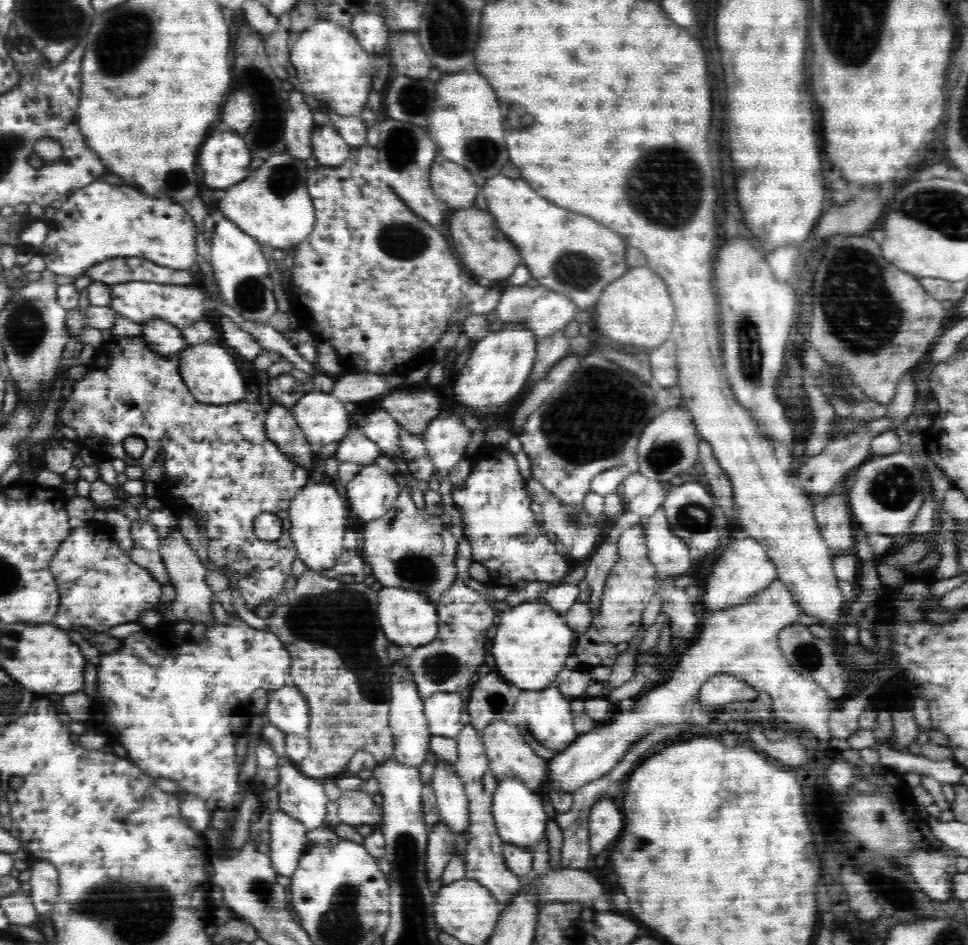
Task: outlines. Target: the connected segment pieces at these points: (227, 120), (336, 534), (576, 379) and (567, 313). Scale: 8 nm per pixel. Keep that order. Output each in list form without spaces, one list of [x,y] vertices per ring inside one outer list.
[[[236,92],[228,96],[224,110],[222,110],[222,124],[232,130],[246,132],[252,126],[255,110],[253,100],[244,92]]]
[[[330,479],[325,482],[309,482],[291,500],[289,534],[294,542],[297,558],[300,558],[309,570],[327,574],[338,562],[345,551],[343,540],[347,528],[347,517],[346,504]]]
[[[595,351],[585,356],[583,367],[578,368],[558,390],[554,390],[519,428],[518,439],[530,460],[532,478],[541,482],[574,515],[582,512],[583,500],[591,490],[594,475],[614,466],[636,462],[638,440],[644,428],[661,413],[655,399],[658,390],[657,385],[644,383],[635,373],[622,370],[619,364]]]
[[[522,286],[522,288],[512,288],[503,292],[494,312],[498,320],[502,320],[503,323],[520,323],[528,327],[539,341],[562,331],[568,322],[574,321],[578,310],[579,308],[568,297],[552,292],[544,286],[538,286],[538,288]]]

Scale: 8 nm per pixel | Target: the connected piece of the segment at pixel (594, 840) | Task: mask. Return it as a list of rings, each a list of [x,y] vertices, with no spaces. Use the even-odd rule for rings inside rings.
[[[610,796],[602,797],[589,814],[589,843],[593,856],[600,854],[610,842],[617,840],[622,832],[624,820],[622,812],[618,810],[616,800]]]

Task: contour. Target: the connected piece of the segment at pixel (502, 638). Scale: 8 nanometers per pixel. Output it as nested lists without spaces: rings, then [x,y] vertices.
[[[533,599],[509,607],[498,614],[496,627],[489,642],[489,653],[496,661],[493,668],[498,668],[498,674],[506,678],[506,681],[512,682],[512,686],[518,687],[519,690],[542,691],[548,688],[559,672],[566,668],[567,661],[572,655],[572,646],[574,646],[574,631],[558,612],[552,609],[552,606],[540,599]]]

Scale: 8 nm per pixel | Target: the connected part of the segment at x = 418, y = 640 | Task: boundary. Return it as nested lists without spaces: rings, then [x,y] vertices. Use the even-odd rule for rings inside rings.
[[[384,586],[378,591],[377,600],[379,623],[390,642],[400,647],[413,646],[416,648],[423,647],[436,638],[439,631],[438,614],[436,614],[436,603],[432,603],[432,599],[428,600],[420,592]]]

